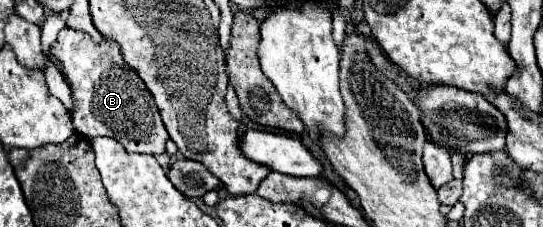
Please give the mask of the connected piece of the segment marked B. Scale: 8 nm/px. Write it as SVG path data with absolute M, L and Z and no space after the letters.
M63 27L59 31L59 37L51 49L53 57L61 63L63 67L63 75L69 81L71 87L71 99L73 99L73 113L71 113L71 121L73 127L85 135L85 137L113 137L119 143L125 145L127 151L131 153L151 153L151 155L159 155L165 151L165 141L169 139L165 125L159 117L157 105L151 97L151 93L147 91L145 83L139 79L139 75L123 61L119 45L115 41L103 41L103 43L95 43L87 33L75 31L71 27Z

